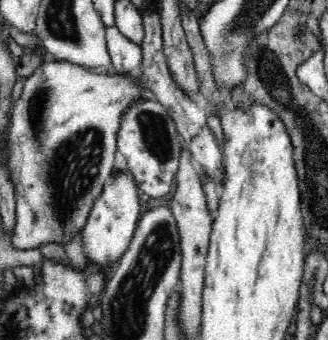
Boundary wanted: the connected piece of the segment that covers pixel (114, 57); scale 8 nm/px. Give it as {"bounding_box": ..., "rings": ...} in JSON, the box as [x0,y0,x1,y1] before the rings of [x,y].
{"bounding_box":[107,29,141,73],"rings":[[[112,29],[107,38],[107,49],[113,71],[130,73],[138,70],[141,60],[141,45],[130,42],[118,30]]]}

